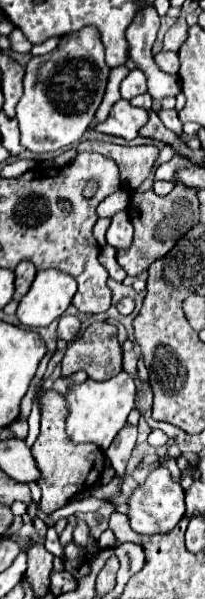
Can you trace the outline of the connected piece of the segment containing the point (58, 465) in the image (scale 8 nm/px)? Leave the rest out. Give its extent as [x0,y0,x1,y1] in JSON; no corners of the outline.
[33,391,105,513]

